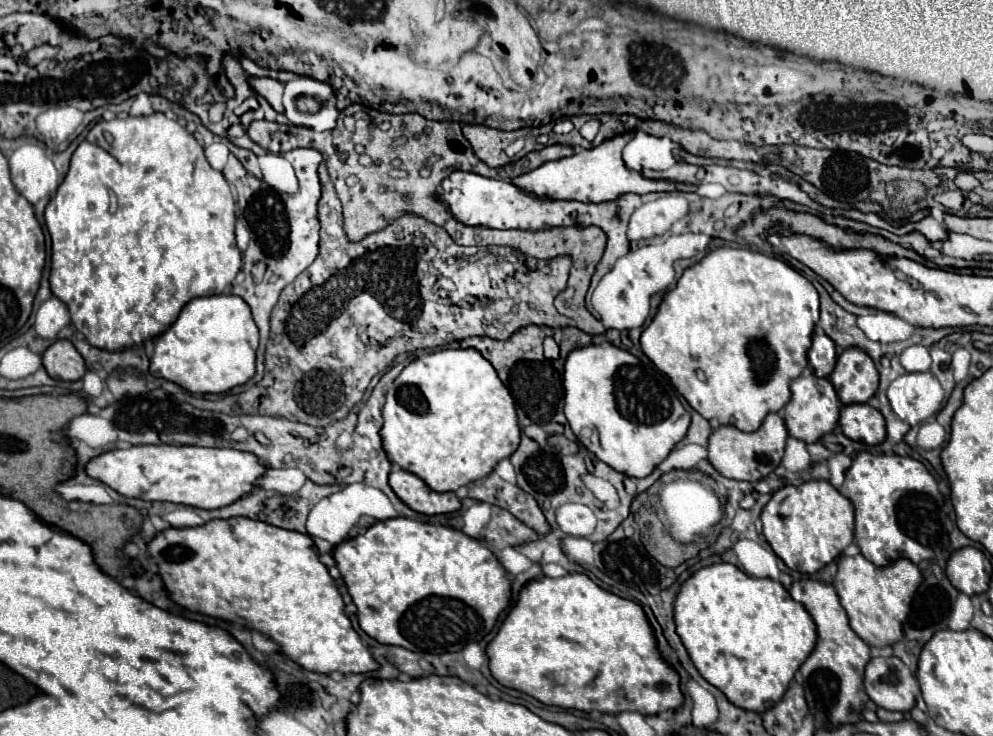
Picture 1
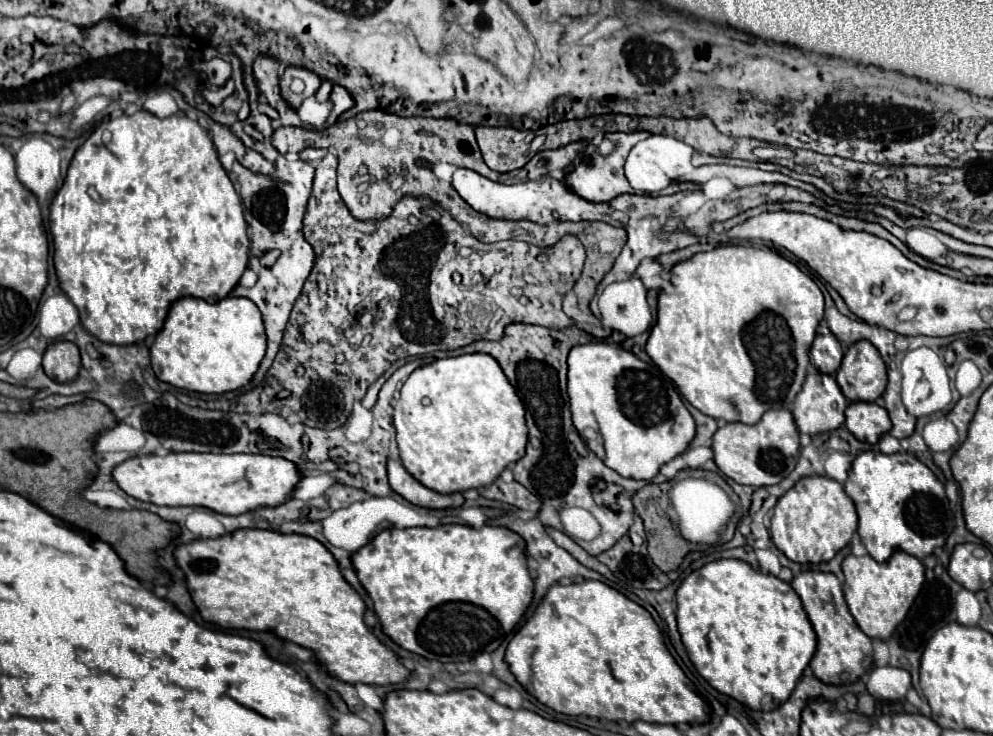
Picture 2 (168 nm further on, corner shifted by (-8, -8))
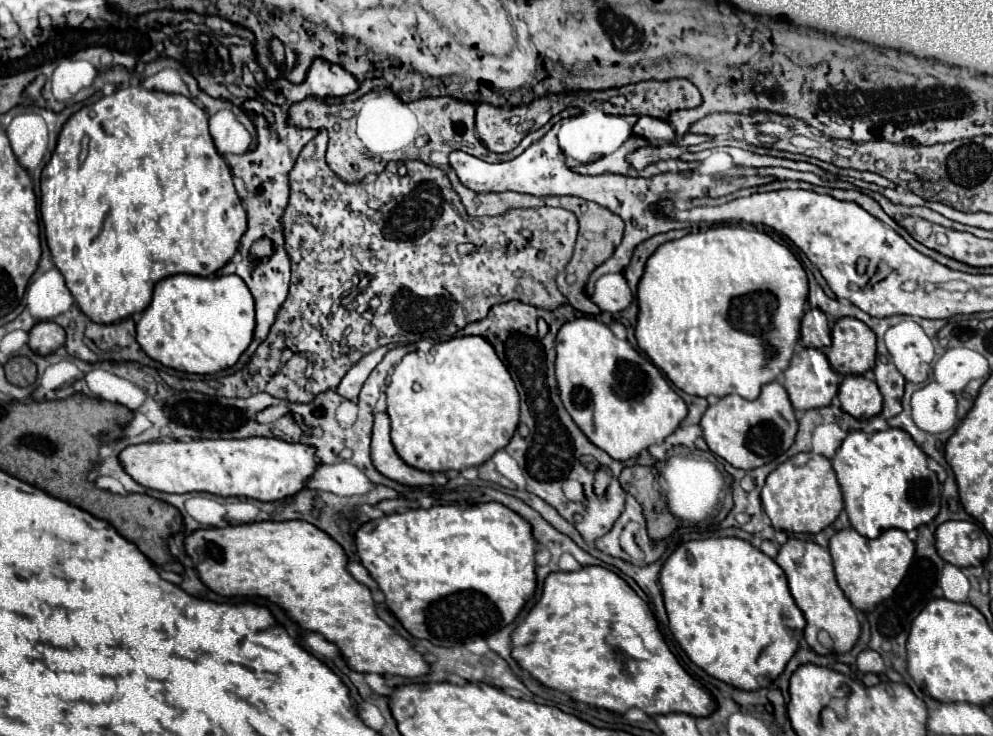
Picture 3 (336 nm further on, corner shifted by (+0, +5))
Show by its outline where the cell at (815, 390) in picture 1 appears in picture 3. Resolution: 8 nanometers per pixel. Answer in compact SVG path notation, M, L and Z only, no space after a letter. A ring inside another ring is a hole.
M799 346L797 352L791 358L789 368L783 372L785 380L783 386L789 394L789 400L793 402L793 406L797 410L809 410L809 408L821 408L821 406L829 406L831 400L835 398L837 390L839 390L839 376L837 372L831 368L827 356L821 350L815 348L805 348Z

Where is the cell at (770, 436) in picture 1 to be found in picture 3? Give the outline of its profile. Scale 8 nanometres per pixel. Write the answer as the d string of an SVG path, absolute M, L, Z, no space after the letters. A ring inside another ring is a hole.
M769 382L763 386L759 398L751 402L737 394L719 398L703 414L701 428L703 438L713 454L725 458L735 468L751 470L775 460L789 450L797 434L797 420L787 390L779 382Z

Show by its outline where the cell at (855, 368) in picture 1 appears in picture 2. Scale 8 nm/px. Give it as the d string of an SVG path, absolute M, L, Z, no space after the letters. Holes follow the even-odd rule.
M857 341L847 349L835 381L849 401L871 403L887 387L887 369L879 351L869 341Z

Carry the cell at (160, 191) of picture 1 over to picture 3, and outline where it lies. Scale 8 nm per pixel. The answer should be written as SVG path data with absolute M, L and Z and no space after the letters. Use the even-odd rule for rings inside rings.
M137 84L137 86L127 86L121 90L115 90L111 96L103 96L93 106L83 107L65 122L65 126L59 134L59 140L57 140L57 148L41 174L41 218L43 218L45 238L47 238L53 262L61 270L61 274L67 282L67 288L71 290L73 298L77 300L79 308L93 322L111 324L111 322L127 318L135 312L143 312L151 302L155 282L167 278L167 276L173 276L173 274L193 274L193 276L215 274L237 252L239 240L247 230L247 214L241 206L241 198L235 192L233 174L231 174L227 162L223 160L223 156L215 150L215 144L213 144L209 128L207 128L207 120L209 118L207 118L205 110L199 108L195 102L191 102L191 98L187 98L183 94L165 94L165 92L157 92L157 90L147 90L143 84ZM147 102L151 102L151 106L147 106ZM89 108L93 108L95 118L99 122L95 118L91 118ZM85 136L89 136L87 158L85 158L87 166L79 166L81 140ZM113 166L115 166L115 172L113 172ZM191 202L195 202L195 206L191 206Z

